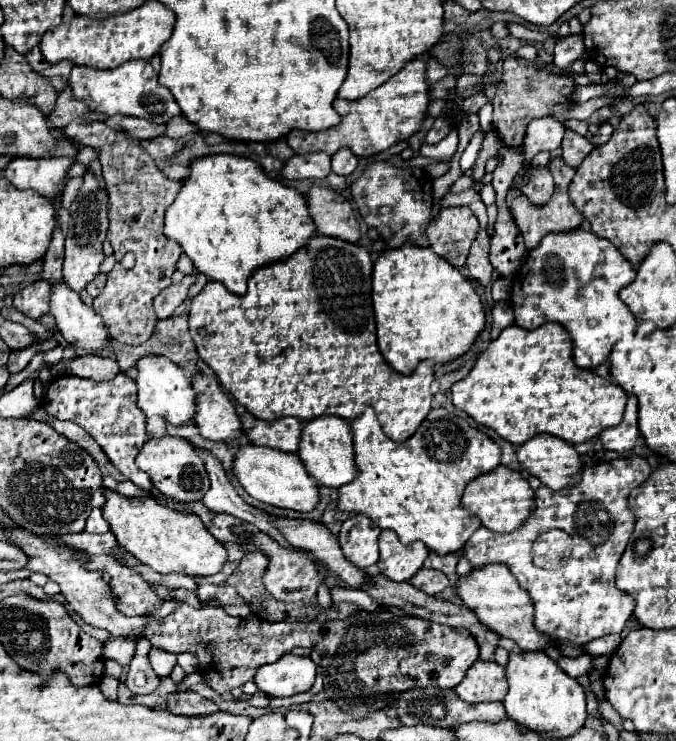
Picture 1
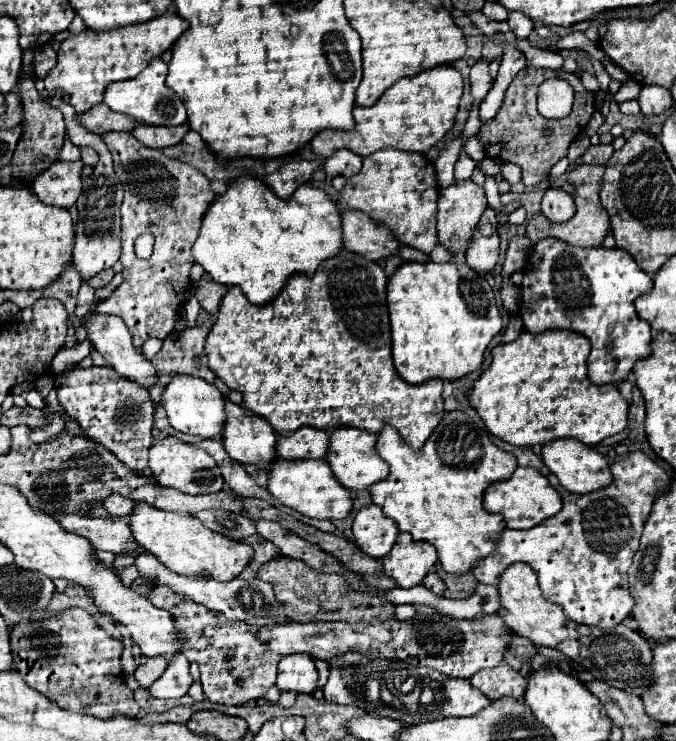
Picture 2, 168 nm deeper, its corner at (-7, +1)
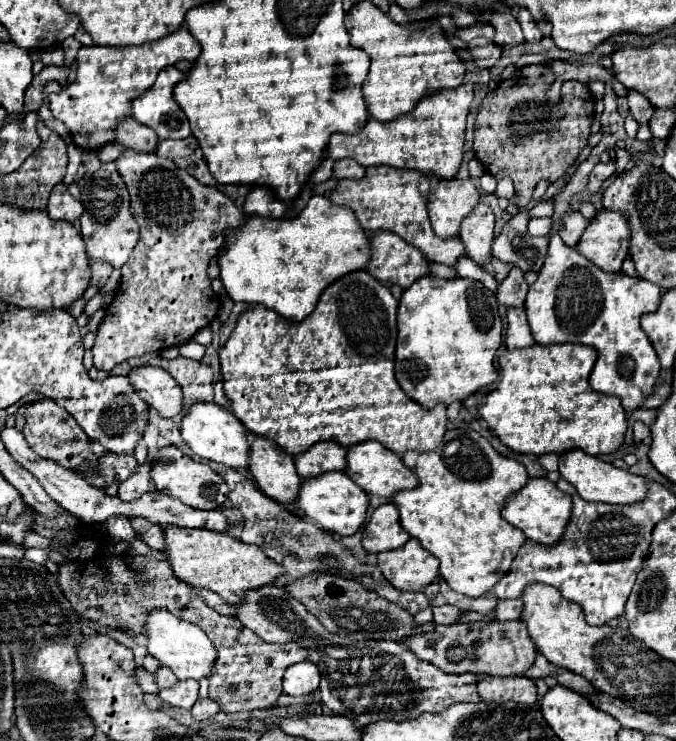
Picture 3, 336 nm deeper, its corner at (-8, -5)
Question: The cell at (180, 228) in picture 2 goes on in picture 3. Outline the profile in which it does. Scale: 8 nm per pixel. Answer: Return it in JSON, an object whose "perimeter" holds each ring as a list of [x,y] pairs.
{"perimeter":[[[126,149],[116,165],[130,191],[132,215],[138,221],[140,239],[130,259],[122,267],[120,287],[106,311],[108,317],[104,317],[102,325],[98,327],[96,345],[92,347],[94,367],[102,371],[110,371],[114,365],[124,363],[130,357],[156,353],[166,347],[178,347],[190,341],[202,327],[210,325],[218,317],[220,299],[212,291],[208,265],[224,245],[226,231],[246,223],[246,215],[224,193],[212,187],[204,187],[186,169],[176,169],[170,159],[158,157],[154,153],[138,153]]]}

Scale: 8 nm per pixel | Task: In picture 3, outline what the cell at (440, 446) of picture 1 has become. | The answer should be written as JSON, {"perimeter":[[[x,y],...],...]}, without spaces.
{"perimeter":[[[450,429],[446,431],[440,447],[426,453],[404,453],[402,461],[420,479],[420,487],[412,491],[400,491],[392,497],[392,503],[400,511],[402,527],[410,533],[410,537],[418,539],[424,549],[432,551],[432,555],[438,557],[440,575],[456,593],[474,599],[482,597],[510,571],[512,559],[526,543],[526,535],[502,517],[506,499],[518,493],[528,481],[526,467],[516,459],[500,455],[488,439],[472,429]]]}

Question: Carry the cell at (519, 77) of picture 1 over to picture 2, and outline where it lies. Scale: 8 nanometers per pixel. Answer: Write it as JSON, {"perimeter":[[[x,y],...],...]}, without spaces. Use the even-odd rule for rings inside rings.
{"perimeter":[[[525,67],[523,71],[519,71],[515,75],[511,85],[507,87],[503,105],[497,111],[497,115],[493,117],[493,121],[481,125],[479,139],[485,145],[487,157],[493,157],[493,159],[499,159],[499,161],[507,161],[507,163],[517,163],[523,169],[523,183],[527,187],[535,187],[541,181],[545,181],[549,177],[549,169],[561,157],[567,155],[569,143],[577,135],[583,133],[583,129],[587,127],[593,111],[595,111],[595,95],[581,85],[581,79],[575,73]],[[551,77],[567,79],[569,85],[573,85],[573,89],[575,89],[575,103],[573,103],[571,113],[565,119],[545,119],[537,111],[537,89],[539,89],[539,85],[543,81],[547,81]],[[545,129],[551,129],[549,137],[543,135]]]}

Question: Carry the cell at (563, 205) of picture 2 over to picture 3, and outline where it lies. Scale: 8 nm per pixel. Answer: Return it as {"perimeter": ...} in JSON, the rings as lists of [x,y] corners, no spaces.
{"perimeter":[[[574,211],[570,215],[564,215],[562,227],[560,227],[560,237],[564,239],[564,243],[568,247],[576,247],[582,233],[584,233],[584,229],[586,229],[586,225],[588,225],[588,221],[578,211]]]}

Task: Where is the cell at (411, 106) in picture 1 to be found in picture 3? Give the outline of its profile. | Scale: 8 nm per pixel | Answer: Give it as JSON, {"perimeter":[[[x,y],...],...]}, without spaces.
{"perimeter":[[[464,83],[452,91],[438,91],[436,95],[422,99],[412,115],[404,115],[392,123],[370,119],[358,135],[332,135],[326,155],[332,159],[350,157],[362,167],[388,165],[396,169],[414,169],[424,175],[436,175],[438,179],[454,179],[464,155],[466,117],[470,113],[472,99],[472,83]]]}

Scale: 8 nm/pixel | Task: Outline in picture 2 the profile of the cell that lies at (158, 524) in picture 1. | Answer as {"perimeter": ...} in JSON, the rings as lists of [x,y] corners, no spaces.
{"perimeter":[[[137,501],[133,513],[129,515],[129,527],[133,537],[139,541],[143,549],[153,553],[169,571],[193,577],[193,575],[209,575],[217,581],[235,579],[249,563],[253,549],[247,543],[231,541],[207,527],[187,513],[171,513],[147,505],[145,501]]]}

